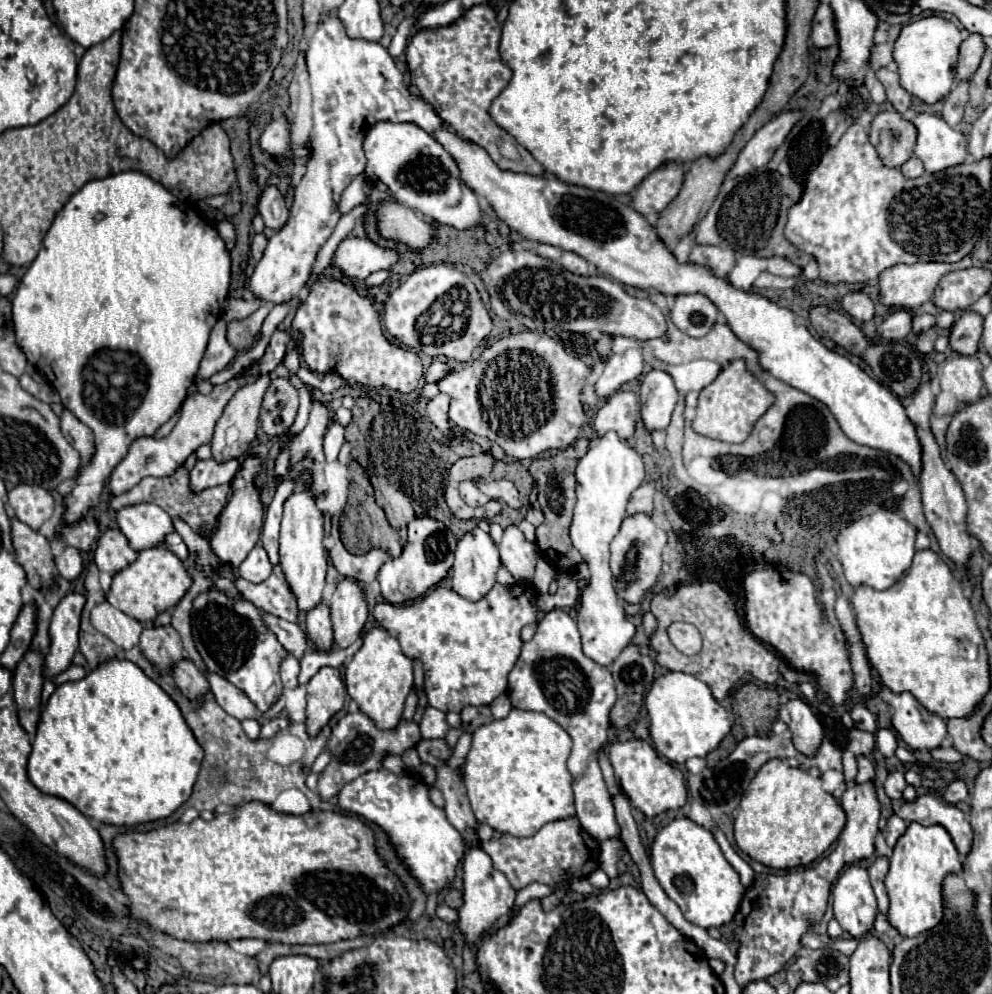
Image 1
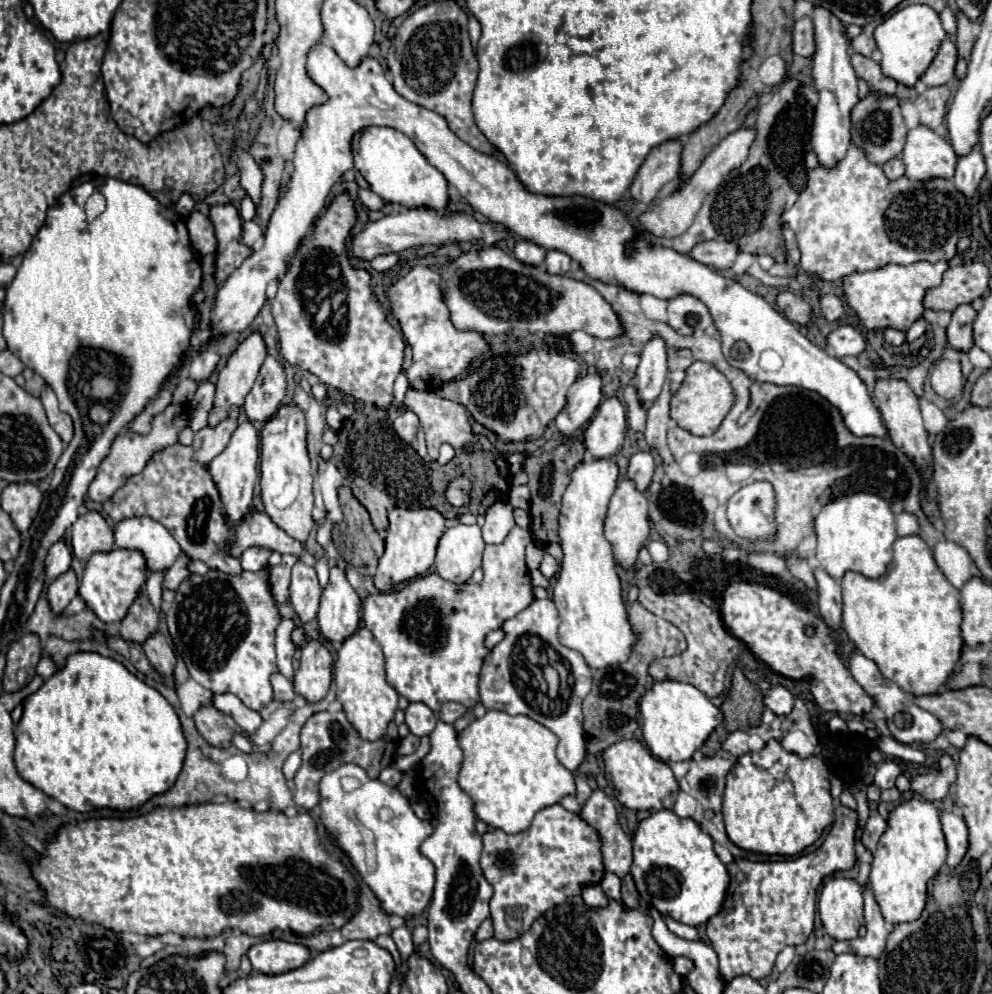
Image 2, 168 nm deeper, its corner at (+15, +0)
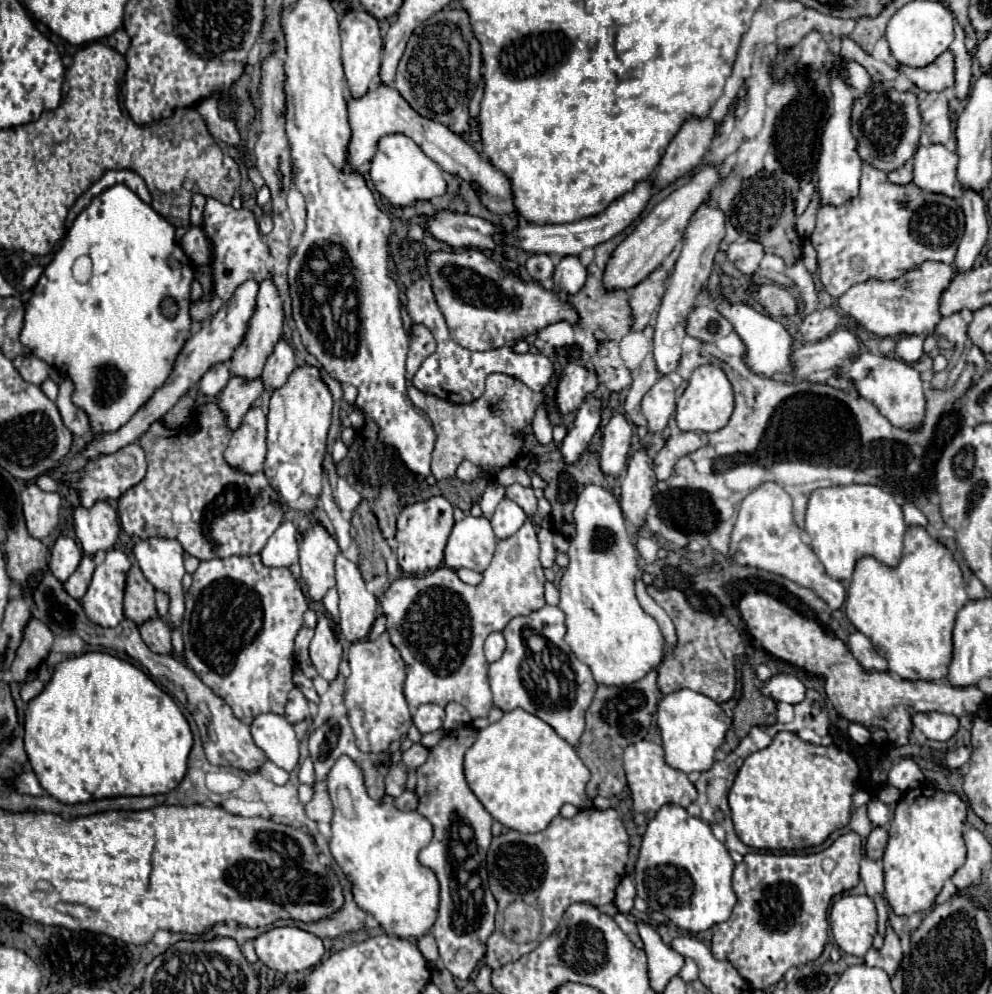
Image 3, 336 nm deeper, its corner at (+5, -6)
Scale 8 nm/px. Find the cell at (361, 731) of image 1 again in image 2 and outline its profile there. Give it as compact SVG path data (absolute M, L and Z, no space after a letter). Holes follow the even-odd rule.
M318 712L314 714L302 728L302 736L300 736L300 750L302 750L302 766L294 776L296 782L296 790L294 790L294 802L302 808L302 810L312 810L318 802L320 802L320 778L334 770L336 766L342 764L356 764L360 768L364 768L368 772L370 778L378 778L380 770L384 766L388 766L388 756L384 756L384 748L386 742L384 740L376 740L376 742L368 742L362 740L358 736L358 732L354 730L354 726L348 722L344 712Z

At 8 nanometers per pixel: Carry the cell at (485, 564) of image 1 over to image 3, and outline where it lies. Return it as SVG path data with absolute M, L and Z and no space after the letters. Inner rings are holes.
M466 516L456 522L450 532L444 550L444 564L448 568L470 568L484 572L492 560L494 548L496 536L490 520L486 516Z

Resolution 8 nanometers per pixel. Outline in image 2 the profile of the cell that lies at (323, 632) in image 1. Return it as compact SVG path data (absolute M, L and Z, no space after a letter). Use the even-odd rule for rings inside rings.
M296 562L292 568L292 584L290 584L290 600L298 614L298 620L302 624L316 618L318 602L320 602L322 588L318 584L318 576L314 566L308 566L304 562Z

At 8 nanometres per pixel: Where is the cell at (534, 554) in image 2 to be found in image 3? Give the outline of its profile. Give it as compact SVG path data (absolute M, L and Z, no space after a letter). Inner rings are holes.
M540 530L538 532L538 540L540 540L540 562L544 568L554 566L556 560L556 548L552 544L552 530Z

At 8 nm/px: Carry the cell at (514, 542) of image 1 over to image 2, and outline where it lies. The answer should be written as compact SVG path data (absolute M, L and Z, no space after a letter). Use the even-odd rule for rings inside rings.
M496 502L486 512L486 524L482 526L482 538L486 544L500 544L514 526L512 506L508 502Z

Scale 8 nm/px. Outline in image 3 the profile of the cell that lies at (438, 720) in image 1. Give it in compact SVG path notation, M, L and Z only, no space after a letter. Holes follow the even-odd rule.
M422 704L416 712L414 712L414 726L422 732L434 732L440 730L444 722L444 708L440 708L438 704Z

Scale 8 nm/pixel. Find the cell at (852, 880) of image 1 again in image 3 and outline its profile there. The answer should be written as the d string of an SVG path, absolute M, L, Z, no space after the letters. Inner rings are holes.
M844 894L830 910L830 926L842 952L864 958L878 926L876 906L868 896Z

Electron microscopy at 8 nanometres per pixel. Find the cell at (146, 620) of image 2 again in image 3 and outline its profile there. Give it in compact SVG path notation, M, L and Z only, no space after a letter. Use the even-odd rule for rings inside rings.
M138 564L130 566L126 574L126 592L124 592L124 614L134 624L142 624L150 618L156 618L154 606L154 586L144 578Z

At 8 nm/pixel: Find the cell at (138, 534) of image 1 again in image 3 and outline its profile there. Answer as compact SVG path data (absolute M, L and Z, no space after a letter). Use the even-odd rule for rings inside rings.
M148 538L148 540L138 540L134 544L134 556L144 572L144 576L148 578L148 582L168 594L170 598L170 610L168 610L168 624L172 628L180 628L182 624L182 616L184 616L184 590L182 590L182 576L184 576L184 560L182 560L182 546L176 540L166 540L166 538Z

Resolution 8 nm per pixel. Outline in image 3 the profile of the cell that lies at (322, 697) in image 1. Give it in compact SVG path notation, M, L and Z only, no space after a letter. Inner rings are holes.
M328 614L318 618L318 624L314 628L314 638L310 642L310 660L324 680L332 682L336 678L338 664L342 660L342 644L332 630L332 620Z

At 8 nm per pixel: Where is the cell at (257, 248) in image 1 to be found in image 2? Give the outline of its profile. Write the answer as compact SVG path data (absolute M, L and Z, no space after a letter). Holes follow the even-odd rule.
M254 220L244 222L244 226L242 226L242 242L248 248L254 248L254 246L260 244L260 240L262 240L262 228Z

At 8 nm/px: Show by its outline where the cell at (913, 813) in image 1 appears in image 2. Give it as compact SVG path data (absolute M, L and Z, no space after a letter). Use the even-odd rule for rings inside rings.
M942 810L940 814L942 820L942 830L946 836L946 844L948 844L948 868L954 868L960 864L960 860L966 854L968 848L968 828L962 816L958 816L956 812L948 812Z

